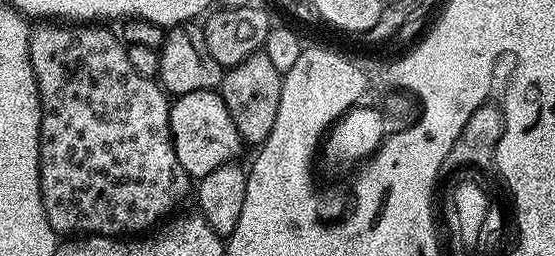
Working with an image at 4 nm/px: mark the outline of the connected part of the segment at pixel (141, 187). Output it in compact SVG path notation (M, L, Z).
M57 24L38 26L41 27L38 30L36 27L29 35L29 55L41 101L41 199L51 228L59 236L88 236L90 234L137 236L156 227L158 223L168 219L178 209L176 206L184 200L185 193L188 190L190 193L191 190L189 173L179 162L179 156L175 154L173 147L173 137L169 127L170 95L165 93L160 81L147 76L139 76L139 72L135 72L129 59L129 46L116 33L113 35L108 25L81 24L76 28L62 28Z

